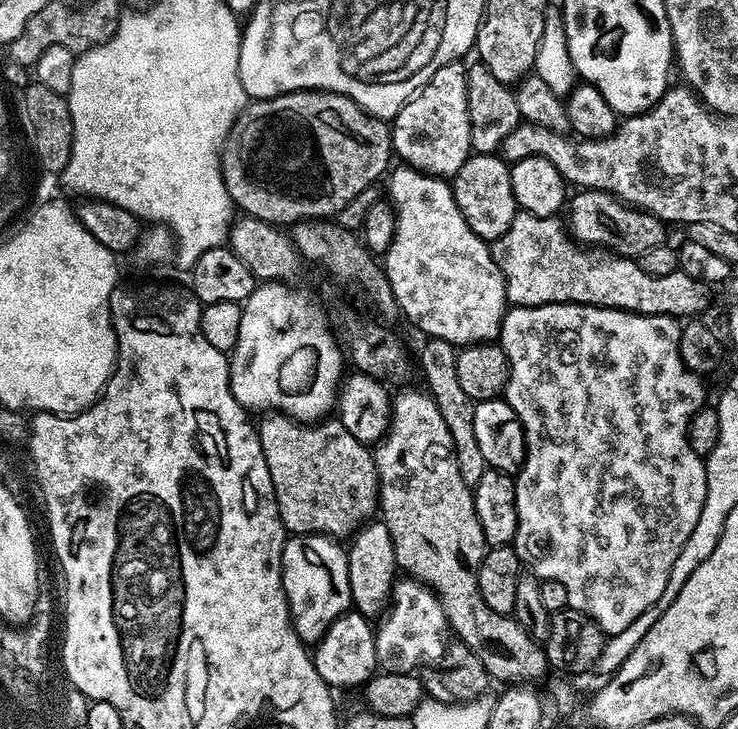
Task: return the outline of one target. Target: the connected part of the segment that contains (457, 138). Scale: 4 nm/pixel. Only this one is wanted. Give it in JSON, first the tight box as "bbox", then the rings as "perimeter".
{"bbox":[390,62,472,178],"perimeter":[[[457,62],[442,66],[430,82],[420,89],[411,100],[407,100],[402,110],[390,121],[392,129],[392,151],[397,157],[401,156],[403,163],[410,168],[416,168],[419,172],[427,172],[430,176],[442,176],[451,178],[456,171],[463,166],[472,152],[470,142],[470,114],[466,100],[466,78],[468,68],[463,63]]]}

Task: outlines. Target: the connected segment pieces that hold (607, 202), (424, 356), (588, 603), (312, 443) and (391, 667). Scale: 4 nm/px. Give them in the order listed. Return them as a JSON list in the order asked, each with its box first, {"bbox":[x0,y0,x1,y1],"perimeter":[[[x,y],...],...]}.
[{"bbox":[566,190,665,258],"perimeter":[[[580,190],[575,194],[577,196],[573,200],[571,197],[566,208],[566,227],[577,244],[615,252],[617,256],[638,258],[653,246],[665,243],[665,221],[658,219],[654,214],[625,204],[609,192]]]},{"bbox":[420,336,488,486],"perimeter":[[[437,336],[425,339],[425,344],[420,348],[420,368],[424,371],[426,390],[434,398],[438,406],[438,414],[446,422],[446,430],[450,430],[450,438],[454,438],[454,450],[458,458],[458,470],[462,474],[462,482],[474,486],[478,478],[488,471],[486,458],[482,458],[482,450],[478,447],[478,437],[474,434],[474,410],[477,401],[471,400],[458,383],[458,362],[456,361],[457,349],[450,342]]]},{"bbox":[498,304,706,636],"perimeter":[[[548,304],[539,305],[536,308],[512,306],[505,311],[504,321],[500,327],[498,343],[504,349],[508,359],[508,385],[504,388],[503,399],[507,400],[508,405],[514,410],[514,414],[518,414],[518,418],[524,427],[524,437],[526,438],[524,464],[514,476],[516,482],[516,513],[518,514],[518,530],[516,531],[514,541],[516,553],[521,565],[529,573],[539,577],[540,580],[562,582],[562,586],[566,586],[568,607],[589,616],[608,636],[616,636],[622,630],[626,630],[626,626],[630,626],[630,622],[634,622],[634,618],[638,618],[643,612],[650,610],[650,606],[654,606],[654,602],[658,602],[658,598],[662,598],[662,590],[666,590],[666,582],[670,582],[670,566],[674,566],[682,546],[686,546],[686,538],[690,538],[690,534],[694,534],[694,526],[698,526],[698,518],[702,514],[702,506],[706,502],[706,470],[704,469],[704,460],[698,454],[694,454],[694,450],[690,450],[690,442],[688,441],[690,422],[697,410],[705,407],[706,404],[706,400],[704,400],[704,384],[700,381],[703,379],[697,373],[688,371],[682,362],[680,357],[681,327],[681,321],[674,316],[647,316],[637,312],[623,312],[617,308],[599,308],[589,304]]]},{"bbox":[261,411,380,538],"perimeter":[[[277,411],[261,416],[262,454],[274,482],[278,514],[289,533],[348,538],[377,515],[380,479],[369,445],[358,442],[339,422],[301,422]]]},{"bbox":[375,578,450,673],"perimeter":[[[411,578],[397,579],[392,588],[390,607],[379,617],[375,629],[376,662],[385,672],[415,673],[431,666],[442,658],[450,643],[448,619],[440,605],[440,597]]]}]

